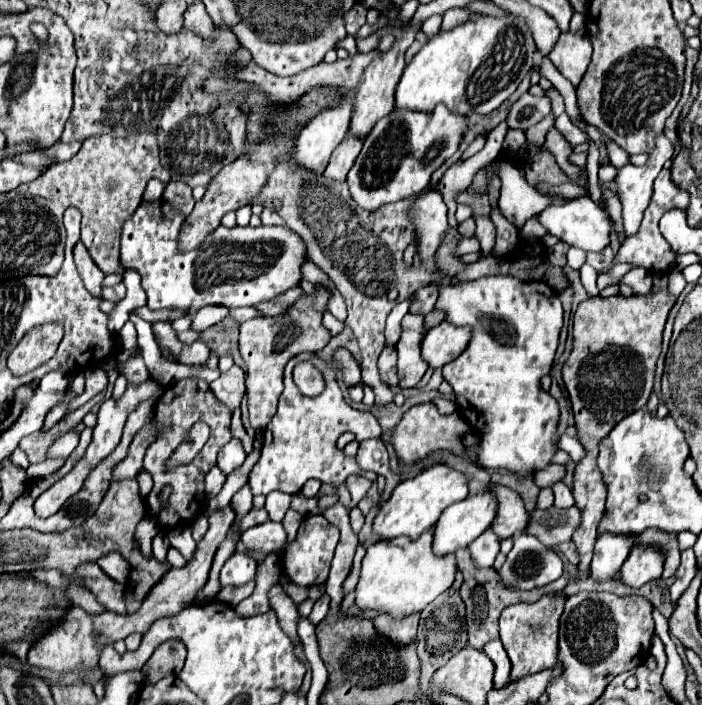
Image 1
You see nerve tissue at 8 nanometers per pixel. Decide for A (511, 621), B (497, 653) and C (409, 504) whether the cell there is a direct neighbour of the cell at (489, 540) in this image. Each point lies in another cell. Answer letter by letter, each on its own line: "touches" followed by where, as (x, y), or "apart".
A: apart
B: apart
C: apart

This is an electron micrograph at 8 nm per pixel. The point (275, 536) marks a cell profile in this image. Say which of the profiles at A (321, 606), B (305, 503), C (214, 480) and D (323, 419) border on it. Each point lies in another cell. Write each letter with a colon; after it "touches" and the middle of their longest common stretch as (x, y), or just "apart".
A: apart
B: apart
C: apart
D: apart

